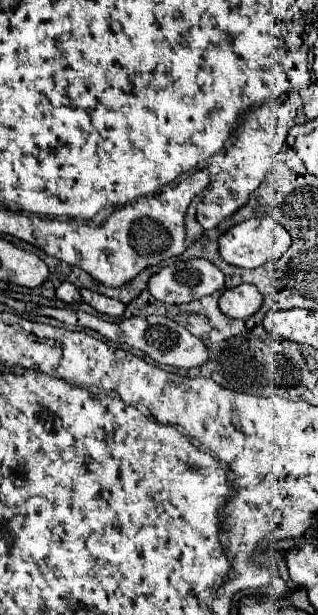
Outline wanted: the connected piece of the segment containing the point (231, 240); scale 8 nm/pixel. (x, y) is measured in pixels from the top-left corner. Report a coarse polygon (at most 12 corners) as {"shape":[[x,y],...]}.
{"shape":[[270,217],[220,237],[226,263],[256,269],[282,257],[290,233]]}

